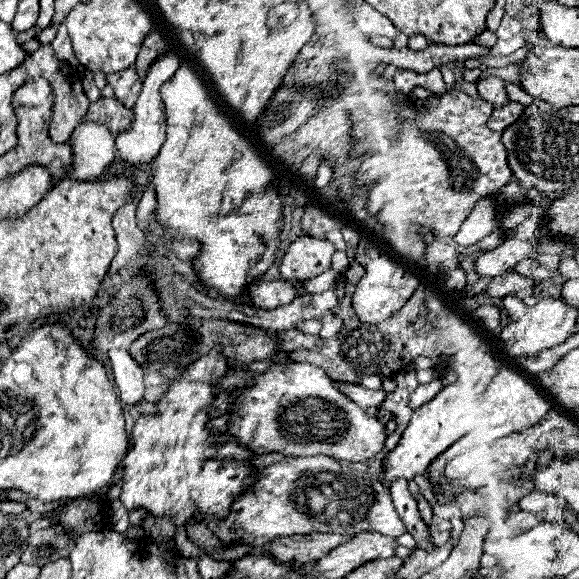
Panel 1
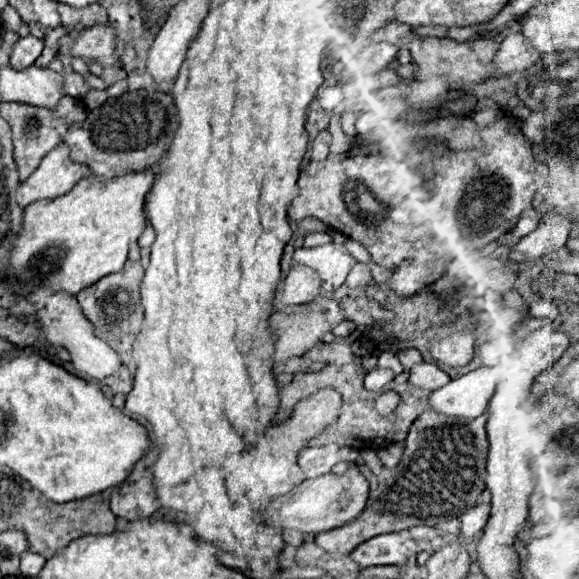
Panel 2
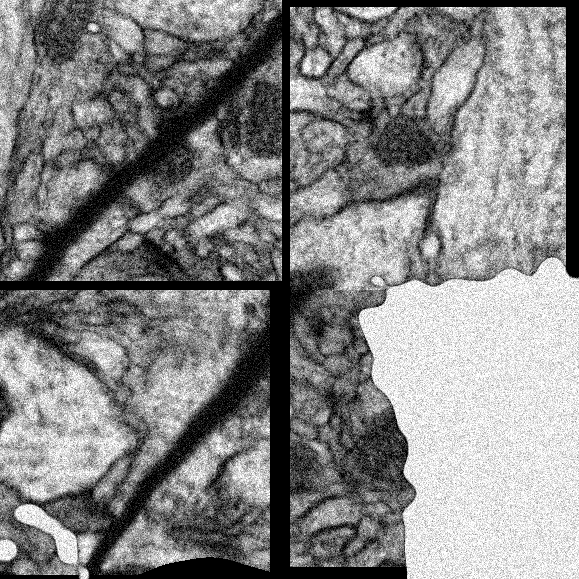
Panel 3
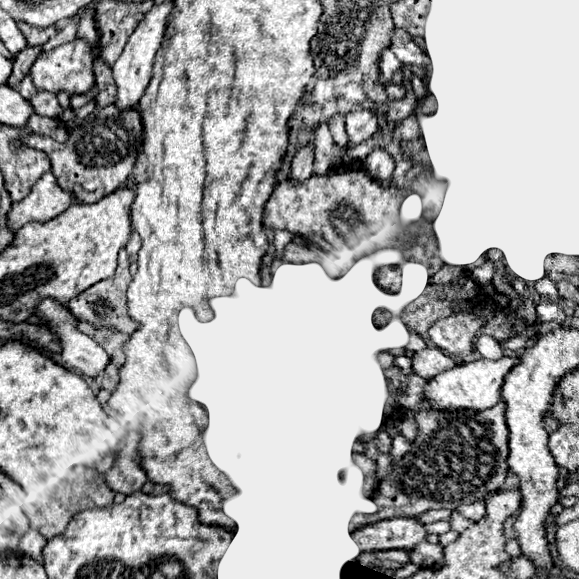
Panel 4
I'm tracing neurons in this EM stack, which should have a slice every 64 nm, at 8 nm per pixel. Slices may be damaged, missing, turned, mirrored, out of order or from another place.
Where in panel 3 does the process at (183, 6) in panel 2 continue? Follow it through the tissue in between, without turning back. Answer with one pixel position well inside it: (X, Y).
(454, 82)

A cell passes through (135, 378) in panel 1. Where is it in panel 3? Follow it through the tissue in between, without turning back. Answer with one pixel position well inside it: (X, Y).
(106, 353)

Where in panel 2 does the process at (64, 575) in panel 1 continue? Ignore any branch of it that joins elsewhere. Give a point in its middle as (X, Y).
(31, 564)

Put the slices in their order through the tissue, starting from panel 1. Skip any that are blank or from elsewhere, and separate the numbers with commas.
1, 3, 4, 2

